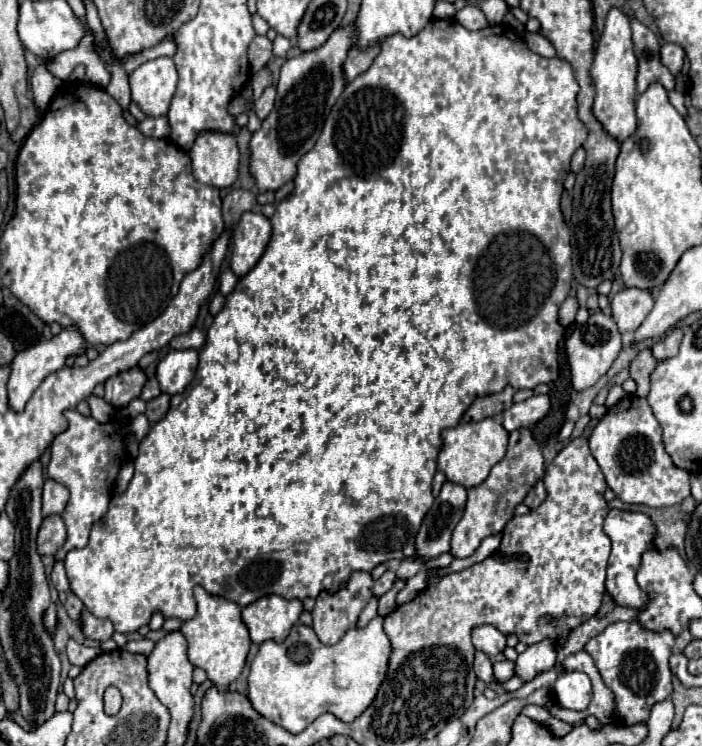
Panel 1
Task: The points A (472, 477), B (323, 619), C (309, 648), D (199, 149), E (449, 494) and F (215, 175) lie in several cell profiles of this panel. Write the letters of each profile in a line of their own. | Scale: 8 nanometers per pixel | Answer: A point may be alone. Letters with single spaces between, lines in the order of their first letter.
A
B
C
D F
E

